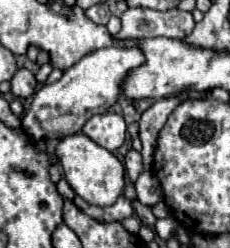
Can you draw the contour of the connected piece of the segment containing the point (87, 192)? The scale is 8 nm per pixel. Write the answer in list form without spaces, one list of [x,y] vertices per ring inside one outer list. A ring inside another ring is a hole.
[[[83,132],[73,136],[65,136],[57,146],[57,160],[63,166],[63,174],[77,196],[87,200],[93,206],[111,206],[115,204],[117,196],[123,194],[125,188],[125,166],[103,146],[95,144]]]

